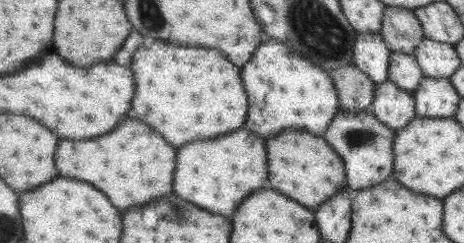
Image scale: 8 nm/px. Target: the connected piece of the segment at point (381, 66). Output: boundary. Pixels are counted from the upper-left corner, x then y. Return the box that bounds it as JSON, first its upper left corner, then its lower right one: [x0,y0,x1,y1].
[354,33,392,83]

